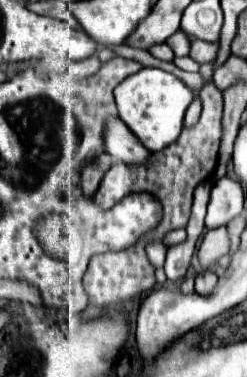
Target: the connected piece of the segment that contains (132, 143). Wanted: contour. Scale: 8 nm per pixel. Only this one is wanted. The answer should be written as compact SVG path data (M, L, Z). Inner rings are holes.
M114 120L106 130L106 152L120 162L128 164L140 164L148 154L152 154L148 148L142 146L142 142L124 126L122 120Z

